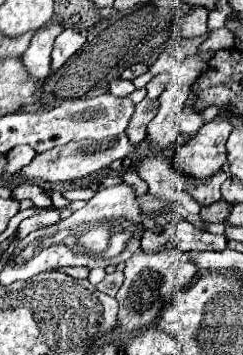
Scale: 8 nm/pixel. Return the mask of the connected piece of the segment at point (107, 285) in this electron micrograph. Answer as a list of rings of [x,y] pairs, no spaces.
[[[115,270],[115,272],[111,274],[105,274],[105,278],[97,284],[97,290],[99,290],[99,292],[105,292],[105,294],[109,294],[109,296],[115,296],[117,290],[121,288],[123,280],[123,272]]]

